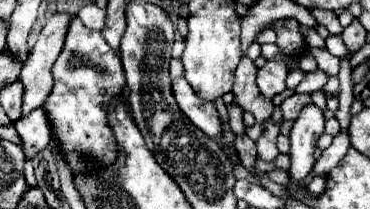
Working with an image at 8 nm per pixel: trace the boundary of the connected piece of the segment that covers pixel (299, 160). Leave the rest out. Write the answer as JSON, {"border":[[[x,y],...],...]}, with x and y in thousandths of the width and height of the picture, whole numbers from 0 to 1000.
{"border":[[[835,493],[814,541],[808,569],[797,579],[786,617],[786,809],[781,837],[803,876],[819,876],[819,856],[835,837],[851,751],[846,722],[857,703],[857,665],[878,617],[878,569],[868,522],[851,493]]]}

